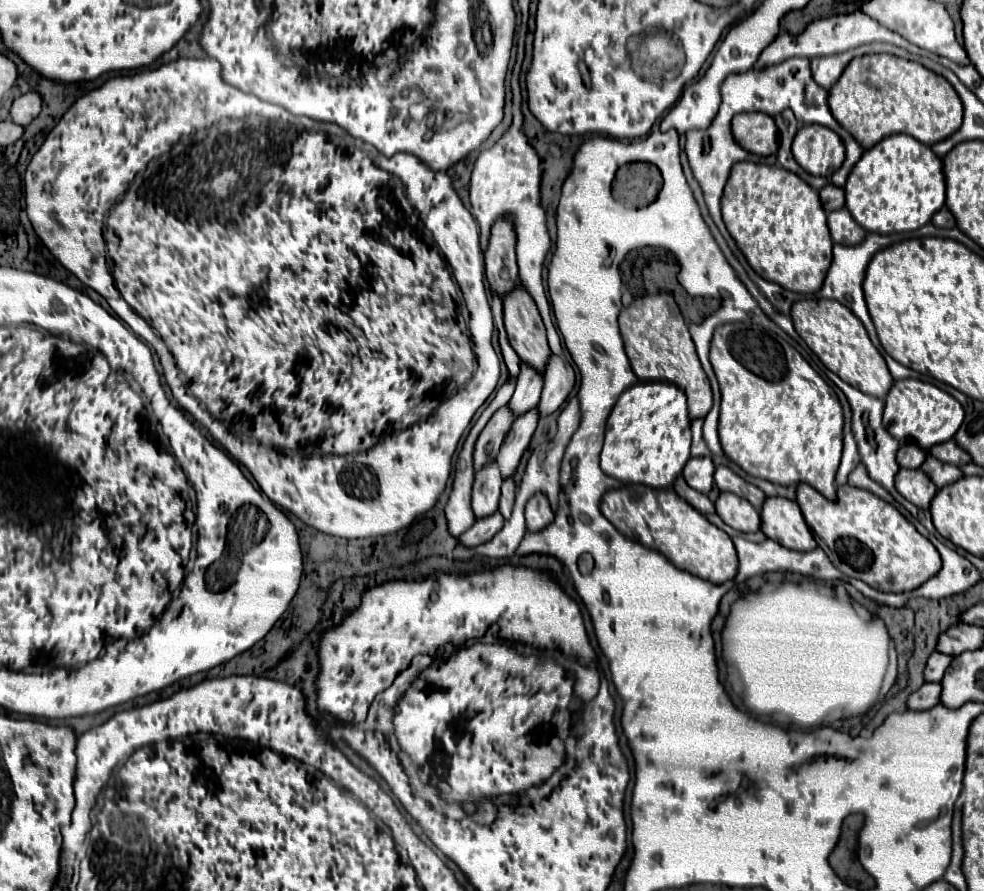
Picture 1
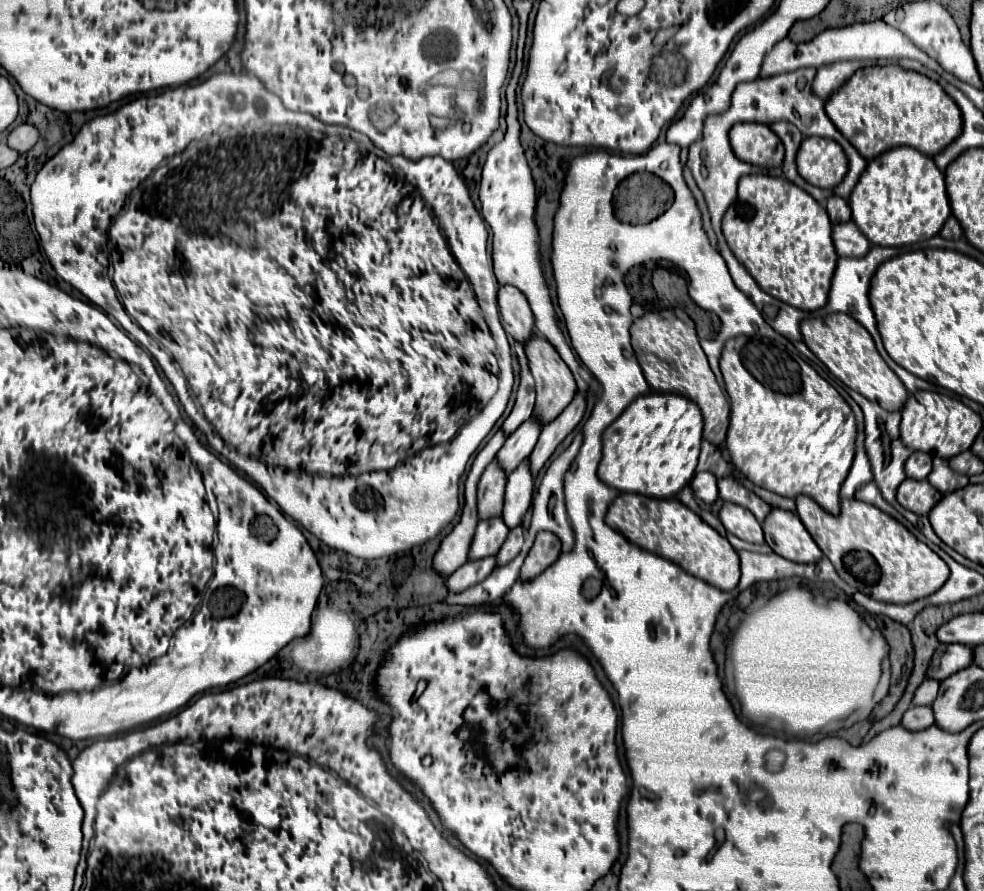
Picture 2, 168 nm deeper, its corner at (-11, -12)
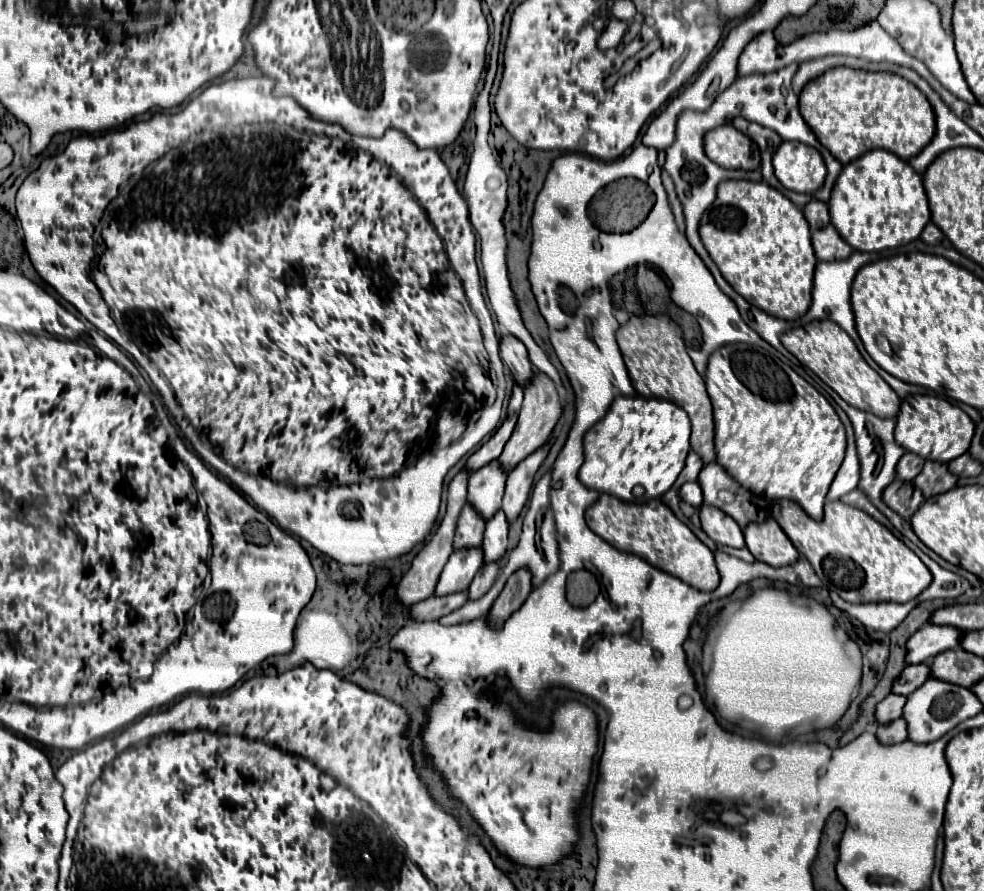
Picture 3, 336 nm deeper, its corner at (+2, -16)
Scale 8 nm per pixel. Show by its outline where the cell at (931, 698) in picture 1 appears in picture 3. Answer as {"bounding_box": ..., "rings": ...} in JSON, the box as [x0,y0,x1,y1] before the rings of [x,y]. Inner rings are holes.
{"bounding_box":[875,718,907,744],"rings":[[[903,718],[893,720],[891,724],[883,724],[875,730],[875,736],[879,738],[881,744],[899,744],[907,740],[907,724]]]}

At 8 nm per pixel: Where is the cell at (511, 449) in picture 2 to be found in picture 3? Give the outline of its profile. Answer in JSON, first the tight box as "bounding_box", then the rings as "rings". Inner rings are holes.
{"bounding_box":[467,460,507,522],"rings":[[[497,460],[469,476],[467,504],[471,504],[485,522],[489,516],[495,516],[495,512],[501,510],[505,478],[507,474],[499,468]]]}

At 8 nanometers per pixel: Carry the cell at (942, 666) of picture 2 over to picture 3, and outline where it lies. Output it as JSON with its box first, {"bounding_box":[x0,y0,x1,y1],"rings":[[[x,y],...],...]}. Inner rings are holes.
{"bounding_box":[891,664,929,696],"rings":[[[927,664],[907,666],[907,668],[901,670],[899,678],[893,682],[891,692],[901,694],[901,696],[909,696],[909,694],[915,692],[927,678],[929,678],[929,666],[927,666]]]}

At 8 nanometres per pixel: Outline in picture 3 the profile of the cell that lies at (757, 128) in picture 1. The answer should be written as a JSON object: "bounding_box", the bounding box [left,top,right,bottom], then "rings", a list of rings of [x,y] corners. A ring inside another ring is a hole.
{"bounding_box":[703,124,753,170],"rings":[[[731,124],[719,126],[715,130],[709,130],[703,136],[705,154],[709,160],[719,164],[721,168],[741,168],[749,170],[749,158],[753,152],[753,142],[737,132]]]}

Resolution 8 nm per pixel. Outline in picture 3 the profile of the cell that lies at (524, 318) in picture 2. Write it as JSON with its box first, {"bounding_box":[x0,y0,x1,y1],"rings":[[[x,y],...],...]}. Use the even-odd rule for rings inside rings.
{"bounding_box":[501,336,533,388],"rings":[[[505,336],[501,340],[501,360],[509,366],[513,380],[525,388],[533,378],[533,364],[529,362],[527,348],[513,336]]]}

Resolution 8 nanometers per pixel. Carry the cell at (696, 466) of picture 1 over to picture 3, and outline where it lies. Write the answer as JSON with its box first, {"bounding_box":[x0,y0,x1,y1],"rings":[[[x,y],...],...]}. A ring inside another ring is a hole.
{"bounding_box":[679,482,703,508],"rings":[[[687,482],[687,484],[683,484],[681,490],[679,490],[679,498],[685,500],[687,504],[699,508],[699,506],[703,504],[703,492],[701,492],[701,486],[699,486],[697,482]]]}

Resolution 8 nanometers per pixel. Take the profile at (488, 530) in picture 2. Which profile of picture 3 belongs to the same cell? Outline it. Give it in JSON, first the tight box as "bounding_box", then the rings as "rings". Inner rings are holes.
{"bounding_box":[435,548,483,596],"rings":[[[481,548],[471,550],[457,550],[445,564],[439,582],[435,586],[435,596],[447,596],[449,592],[463,592],[469,588],[475,572],[483,566],[483,552]]]}

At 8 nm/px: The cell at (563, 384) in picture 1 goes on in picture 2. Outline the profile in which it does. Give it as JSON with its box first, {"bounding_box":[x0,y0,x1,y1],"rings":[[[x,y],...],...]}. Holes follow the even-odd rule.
{"bounding_box":[530,392,586,476],"rings":[[[576,392],[576,396],[572,398],[572,404],[568,404],[568,408],[564,408],[564,412],[560,412],[560,416],[552,420],[552,424],[542,426],[538,444],[530,454],[530,468],[534,476],[540,472],[544,462],[552,456],[556,446],[578,426],[578,422],[584,416],[584,410],[586,410],[586,400],[580,392]]]}

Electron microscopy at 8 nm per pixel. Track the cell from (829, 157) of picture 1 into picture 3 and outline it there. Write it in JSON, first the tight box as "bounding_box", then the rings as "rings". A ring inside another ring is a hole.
{"bounding_box":[773,142,827,194],"rings":[[[783,142],[777,148],[773,156],[773,170],[785,188],[803,194],[819,190],[827,174],[821,154],[799,142]]]}

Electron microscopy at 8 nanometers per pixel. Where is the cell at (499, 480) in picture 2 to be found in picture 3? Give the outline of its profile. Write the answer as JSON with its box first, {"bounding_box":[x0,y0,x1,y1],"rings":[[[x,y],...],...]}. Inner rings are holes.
{"bounding_box":[453,504,485,550],"rings":[[[467,504],[461,510],[457,530],[455,530],[455,540],[453,540],[453,550],[463,550],[463,548],[479,548],[483,542],[483,530],[485,522],[481,516]]]}

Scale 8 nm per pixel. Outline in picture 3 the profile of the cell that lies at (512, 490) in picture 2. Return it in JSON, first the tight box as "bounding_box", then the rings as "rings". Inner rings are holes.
{"bounding_box":[483,510,507,564],"rings":[[[499,510],[485,528],[485,538],[483,538],[483,556],[485,556],[485,564],[487,562],[497,562],[505,556],[507,552],[507,518],[505,514]]]}

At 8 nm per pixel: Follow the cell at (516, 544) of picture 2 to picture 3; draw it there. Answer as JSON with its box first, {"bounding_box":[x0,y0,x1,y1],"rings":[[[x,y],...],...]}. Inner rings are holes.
{"bounding_box":[467,562,499,600],"rings":[[[497,562],[485,564],[485,566],[477,572],[477,576],[473,578],[473,582],[471,582],[471,586],[469,586],[469,592],[467,592],[467,598],[469,598],[469,600],[477,600],[477,598],[485,596],[487,590],[493,586],[497,572],[499,572],[499,564],[497,564]]]}

